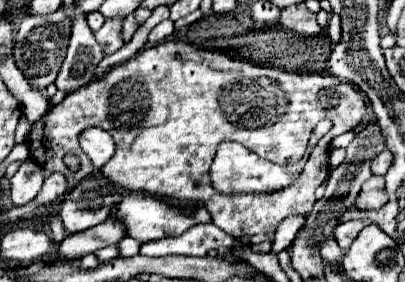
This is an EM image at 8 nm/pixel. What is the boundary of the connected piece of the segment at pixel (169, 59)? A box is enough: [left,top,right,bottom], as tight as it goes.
[27,40,367,244]

